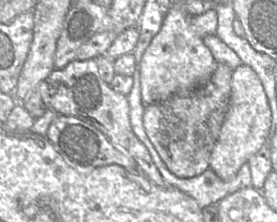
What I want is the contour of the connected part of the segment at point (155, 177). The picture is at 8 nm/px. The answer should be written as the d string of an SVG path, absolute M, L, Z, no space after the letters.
M75 59L63 69L54 68L46 81L51 88L50 109L59 115L76 117L98 129L116 149L131 158L137 169L153 183L161 187L171 186L163 179L147 148L132 130L127 96L114 91L103 81L96 59Z

